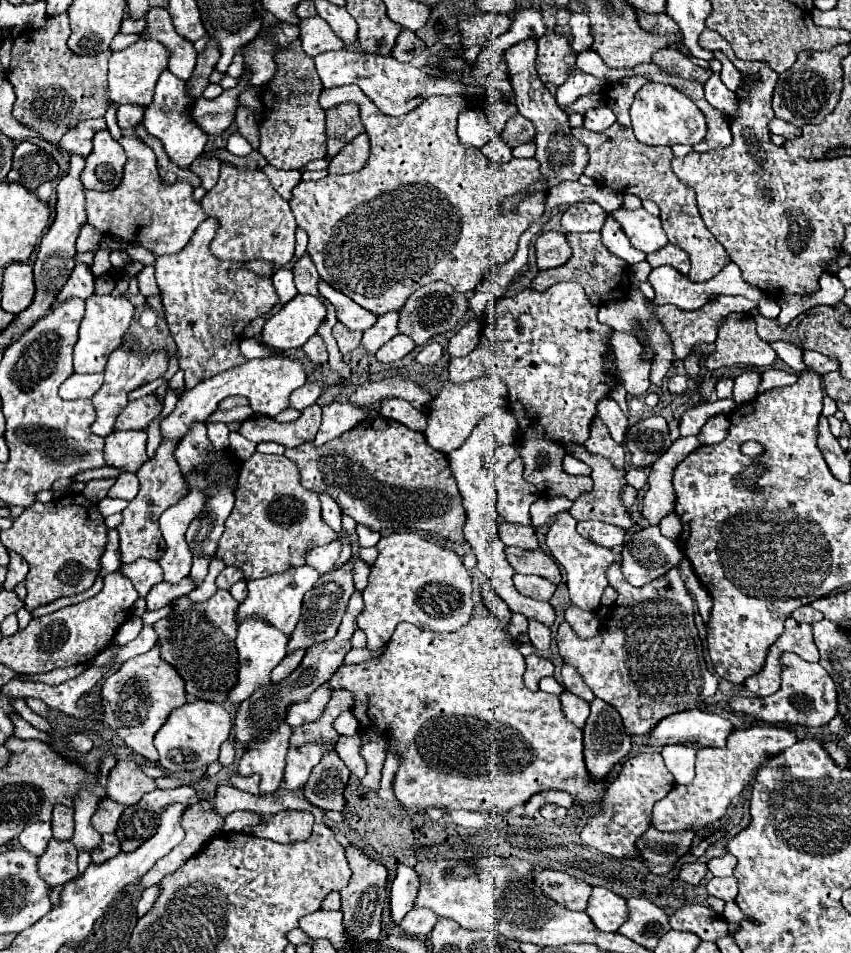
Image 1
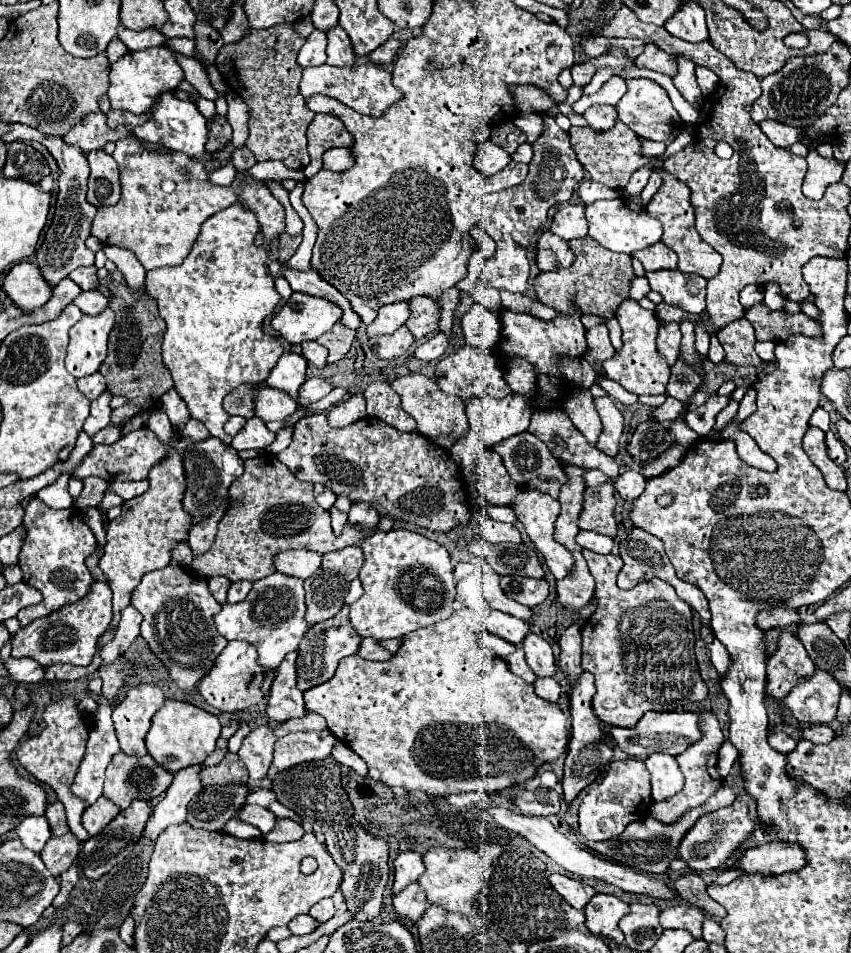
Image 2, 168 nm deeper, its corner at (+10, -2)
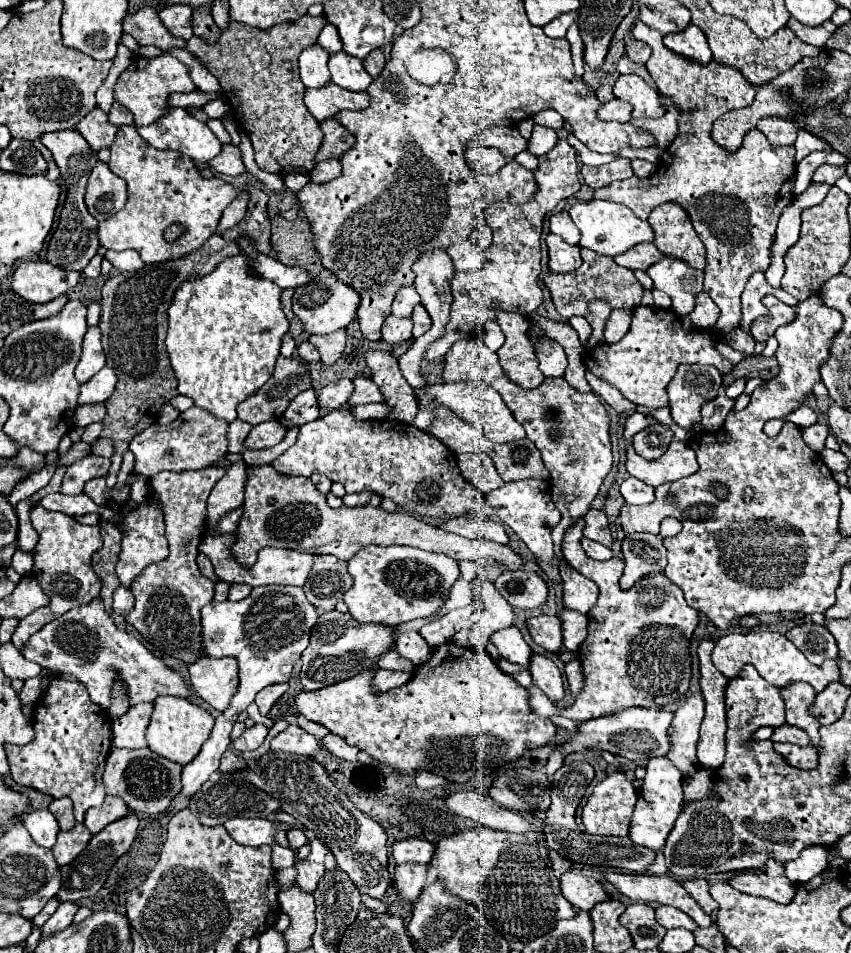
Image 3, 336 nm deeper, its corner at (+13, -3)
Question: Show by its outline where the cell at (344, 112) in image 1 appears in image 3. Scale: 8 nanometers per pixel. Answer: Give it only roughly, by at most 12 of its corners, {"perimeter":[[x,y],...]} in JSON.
{"perimeter":[[334,119],[320,123],[324,141],[316,163],[338,159],[354,137]]}

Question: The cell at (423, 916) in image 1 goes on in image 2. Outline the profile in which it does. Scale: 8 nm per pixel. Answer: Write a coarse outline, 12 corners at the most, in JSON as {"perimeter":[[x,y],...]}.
{"perimeter":[[419,882],[393,894],[403,918],[417,922],[427,908]]}

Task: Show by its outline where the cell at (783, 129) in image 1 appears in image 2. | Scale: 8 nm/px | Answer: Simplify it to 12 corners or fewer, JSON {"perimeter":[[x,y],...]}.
{"perimeter":[[763,120],[761,130],[779,148],[797,142],[799,130],[777,120]]}

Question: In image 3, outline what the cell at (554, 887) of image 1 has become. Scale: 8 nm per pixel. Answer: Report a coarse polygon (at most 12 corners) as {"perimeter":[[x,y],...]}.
{"perimeter":[[568,871],[560,891],[578,911],[608,899],[598,879]]}

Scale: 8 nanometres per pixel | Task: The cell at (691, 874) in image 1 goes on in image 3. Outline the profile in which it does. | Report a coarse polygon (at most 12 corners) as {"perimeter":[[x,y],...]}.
{"perimeter":[[690,879],[682,885],[708,915],[718,903],[708,893],[704,879]]}

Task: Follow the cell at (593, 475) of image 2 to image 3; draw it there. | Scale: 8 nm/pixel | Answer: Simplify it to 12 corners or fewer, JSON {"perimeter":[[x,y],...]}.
{"perimeter":[[636,477],[620,485],[628,505],[644,505],[654,497],[654,487]]}

